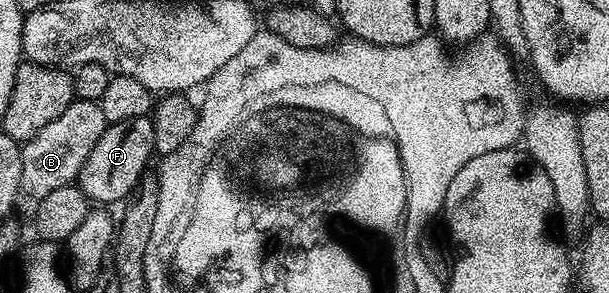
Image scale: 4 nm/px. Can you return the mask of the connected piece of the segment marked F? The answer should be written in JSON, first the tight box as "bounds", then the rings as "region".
{"bounds":[78,116,154,202],"region":[[[139,116],[138,118],[130,118],[126,122],[109,124],[105,128],[102,138],[98,138],[98,142],[94,142],[94,150],[90,150],[90,158],[86,158],[86,162],[82,166],[78,177],[78,187],[92,202],[104,202],[100,200],[127,201],[137,191],[137,185],[149,167],[147,166],[148,159],[154,156],[154,146],[154,126],[148,116]]]}

